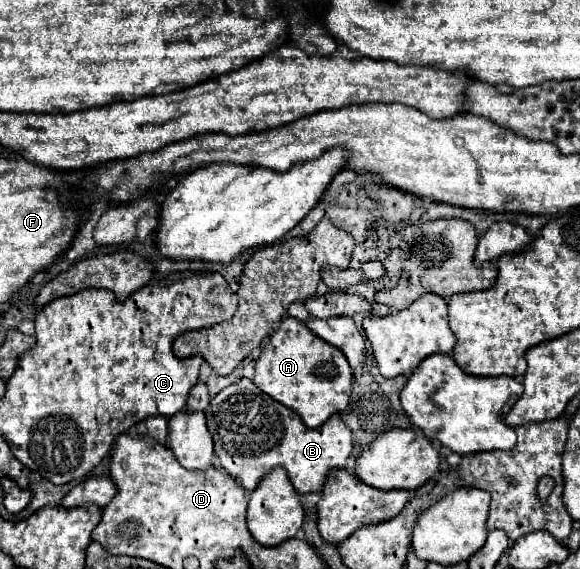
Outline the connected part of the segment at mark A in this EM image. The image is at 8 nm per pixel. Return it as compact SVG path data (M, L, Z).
M287 316L271 334L271 342L261 350L261 356L255 360L253 382L265 394L297 412L307 428L317 428L333 414L347 408L353 372L339 348L317 338L301 320Z

